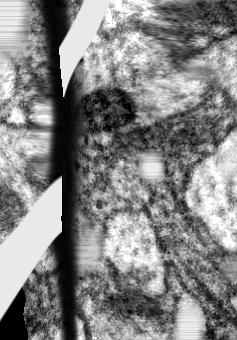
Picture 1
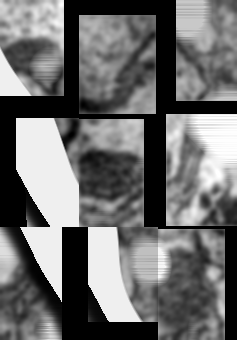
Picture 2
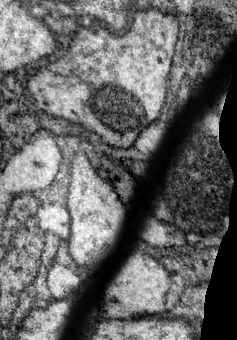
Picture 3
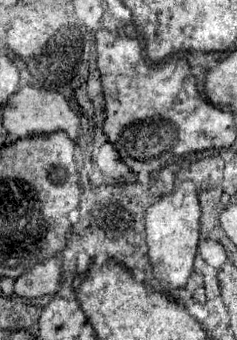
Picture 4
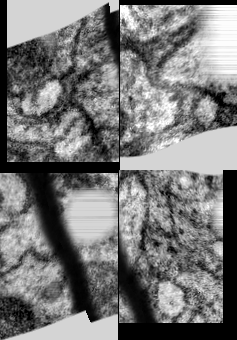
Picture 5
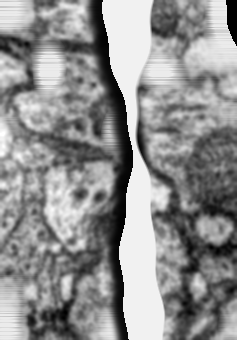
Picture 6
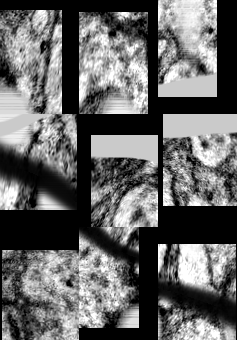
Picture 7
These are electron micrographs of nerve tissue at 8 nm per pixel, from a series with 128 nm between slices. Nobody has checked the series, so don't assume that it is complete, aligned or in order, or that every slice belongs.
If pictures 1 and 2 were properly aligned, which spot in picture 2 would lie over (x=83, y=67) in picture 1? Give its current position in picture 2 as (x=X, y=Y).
(x=129, y=124)

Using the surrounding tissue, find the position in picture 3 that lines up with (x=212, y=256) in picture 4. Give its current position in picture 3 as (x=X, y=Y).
(x=47, y=218)

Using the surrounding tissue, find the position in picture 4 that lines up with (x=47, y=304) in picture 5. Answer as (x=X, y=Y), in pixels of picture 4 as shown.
(x=52, y=178)

